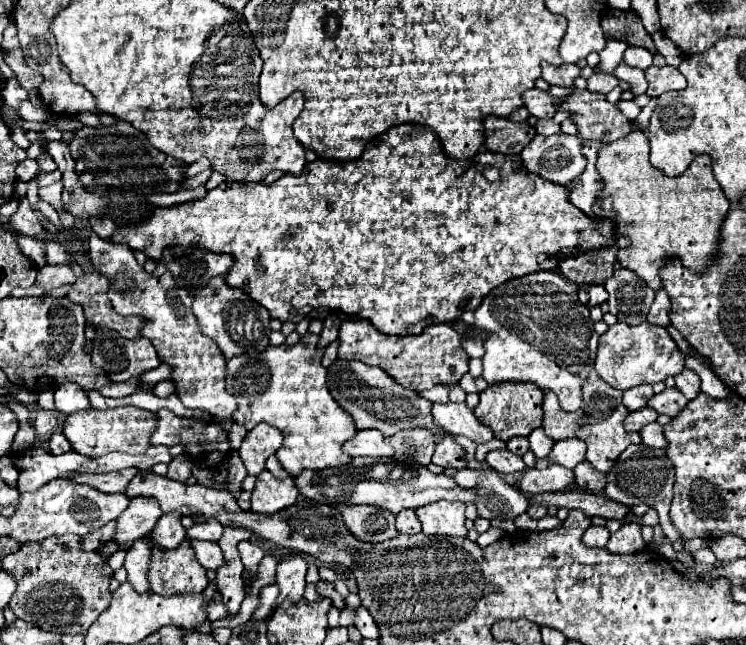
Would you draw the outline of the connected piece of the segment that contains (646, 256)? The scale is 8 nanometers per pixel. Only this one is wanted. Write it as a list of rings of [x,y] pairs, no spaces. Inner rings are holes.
[[[636,127],[626,137],[600,149],[596,169],[606,187],[592,207],[594,215],[614,221],[618,231],[632,241],[630,247],[618,251],[618,263],[642,277],[650,289],[662,289],[658,269],[668,261],[666,257],[678,257],[694,273],[704,273],[706,265],[716,261],[720,229],[730,211],[730,201],[712,175],[708,155],[698,155],[680,177],[666,177],[650,165],[648,137]]]

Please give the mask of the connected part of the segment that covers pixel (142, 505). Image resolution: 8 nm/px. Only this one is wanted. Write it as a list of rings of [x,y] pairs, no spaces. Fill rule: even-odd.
[[[148,497],[130,499],[128,509],[124,509],[124,513],[120,513],[120,517],[116,519],[114,541],[120,545],[120,549],[128,551],[134,541],[142,539],[154,529],[160,517],[162,511],[154,499]]]

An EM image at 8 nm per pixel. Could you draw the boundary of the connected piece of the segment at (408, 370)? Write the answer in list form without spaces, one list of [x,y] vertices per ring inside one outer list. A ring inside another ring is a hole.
[[[348,319],[340,323],[338,335],[338,359],[356,359],[366,365],[376,365],[384,369],[394,381],[412,391],[426,391],[434,385],[454,385],[464,373],[468,373],[468,353],[462,347],[462,333],[454,329],[452,323],[428,325],[420,335],[384,335],[374,329],[372,323],[364,319]]]

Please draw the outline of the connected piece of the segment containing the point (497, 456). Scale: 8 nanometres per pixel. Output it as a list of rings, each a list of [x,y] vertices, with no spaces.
[[[498,449],[498,451],[490,451],[486,455],[486,463],[496,469],[498,473],[516,473],[516,471],[524,471],[526,465],[522,461],[520,455],[514,455],[508,449]]]

